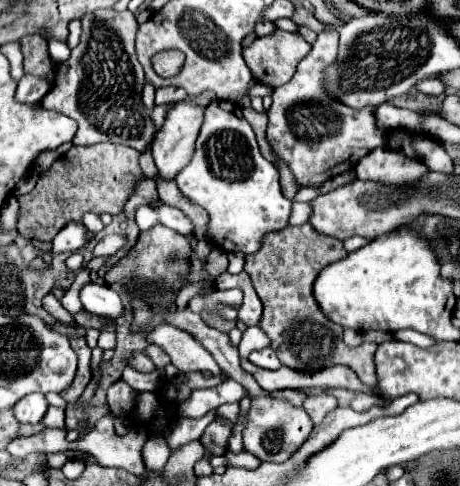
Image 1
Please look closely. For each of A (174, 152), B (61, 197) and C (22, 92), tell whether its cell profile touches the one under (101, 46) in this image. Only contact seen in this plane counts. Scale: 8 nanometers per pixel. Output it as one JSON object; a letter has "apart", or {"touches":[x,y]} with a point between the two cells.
{"A":{"touches":[152,138]},"B":{"touches":[114,143]},"C":{"touches":[48,91]}}

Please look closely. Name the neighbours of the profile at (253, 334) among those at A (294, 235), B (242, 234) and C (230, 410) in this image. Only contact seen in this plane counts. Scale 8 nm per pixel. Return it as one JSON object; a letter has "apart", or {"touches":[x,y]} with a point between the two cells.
{"A":{"touches":[266,335]},"B":"apart","C":"apart"}

